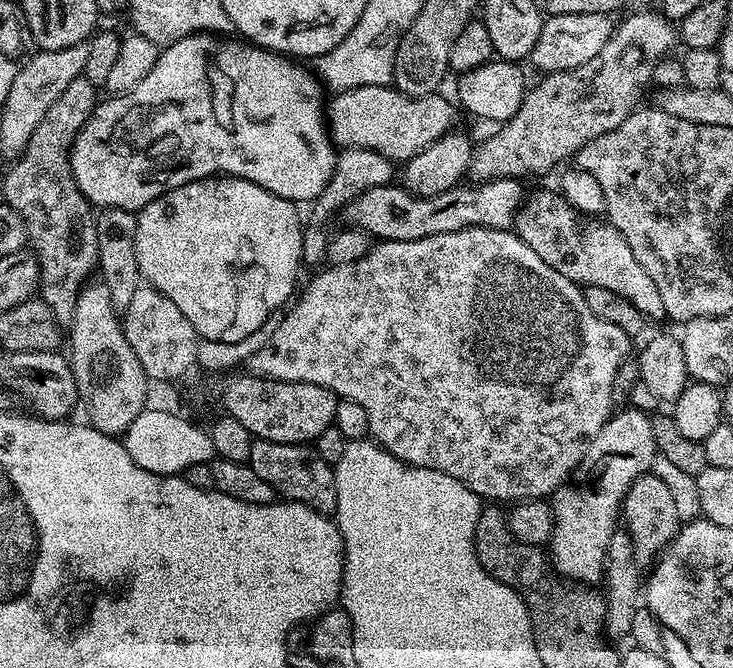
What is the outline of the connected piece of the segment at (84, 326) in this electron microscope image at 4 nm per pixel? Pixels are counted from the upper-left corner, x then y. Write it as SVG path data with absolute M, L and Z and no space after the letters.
M100 278L85 283L78 294L70 327L72 333L69 336L67 333L66 344L72 347L70 363L76 391L82 404L88 407L87 423L107 436L123 437L130 422L134 422L149 403L150 381L142 370L142 362L138 362L138 354L134 354L130 342L126 342L121 317L111 304L110 291Z

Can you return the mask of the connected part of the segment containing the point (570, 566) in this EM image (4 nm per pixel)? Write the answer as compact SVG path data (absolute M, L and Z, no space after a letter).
M624 406L613 411L599 427L596 436L594 432L589 439L578 467L551 497L554 530L546 545L552 567L564 579L593 586L599 585L604 575L606 546L610 534L618 530L624 495L658 460L649 413Z

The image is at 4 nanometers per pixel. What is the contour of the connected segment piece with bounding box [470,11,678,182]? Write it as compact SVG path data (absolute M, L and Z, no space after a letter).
M636 12L624 21L615 25L612 37L590 58L590 62L582 62L582 66L574 66L570 70L549 72L543 77L541 84L536 84L524 93L522 106L512 117L503 121L493 136L485 138L472 153L470 176L473 181L485 180L520 180L524 176L536 176L539 172L548 172L555 164L563 160L571 161L577 152L586 146L586 142L594 142L602 134L610 134L631 112L636 111L644 96L644 87L651 85L655 64L667 57L672 47L677 47L678 32L673 21L656 12Z

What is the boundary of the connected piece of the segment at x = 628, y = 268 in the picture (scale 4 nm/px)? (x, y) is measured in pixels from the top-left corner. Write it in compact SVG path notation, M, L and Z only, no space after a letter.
M559 191L536 192L527 197L516 214L514 231L550 270L558 270L569 280L584 288L602 286L602 290L614 290L634 310L638 310L649 321L665 319L662 298L650 274L638 266L634 250L626 246L626 238L607 219L583 215L572 208Z

